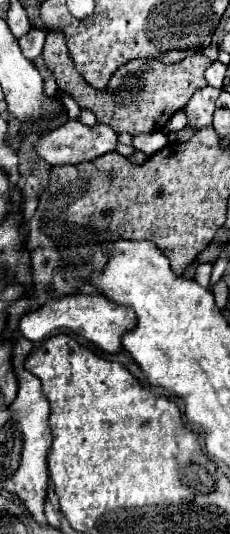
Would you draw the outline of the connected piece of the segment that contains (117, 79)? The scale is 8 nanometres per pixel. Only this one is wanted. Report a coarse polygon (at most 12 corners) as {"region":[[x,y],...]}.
{"region":[[60,32],[42,58],[58,90],[116,134],[162,130],[212,60],[132,60],[96,90]]}

